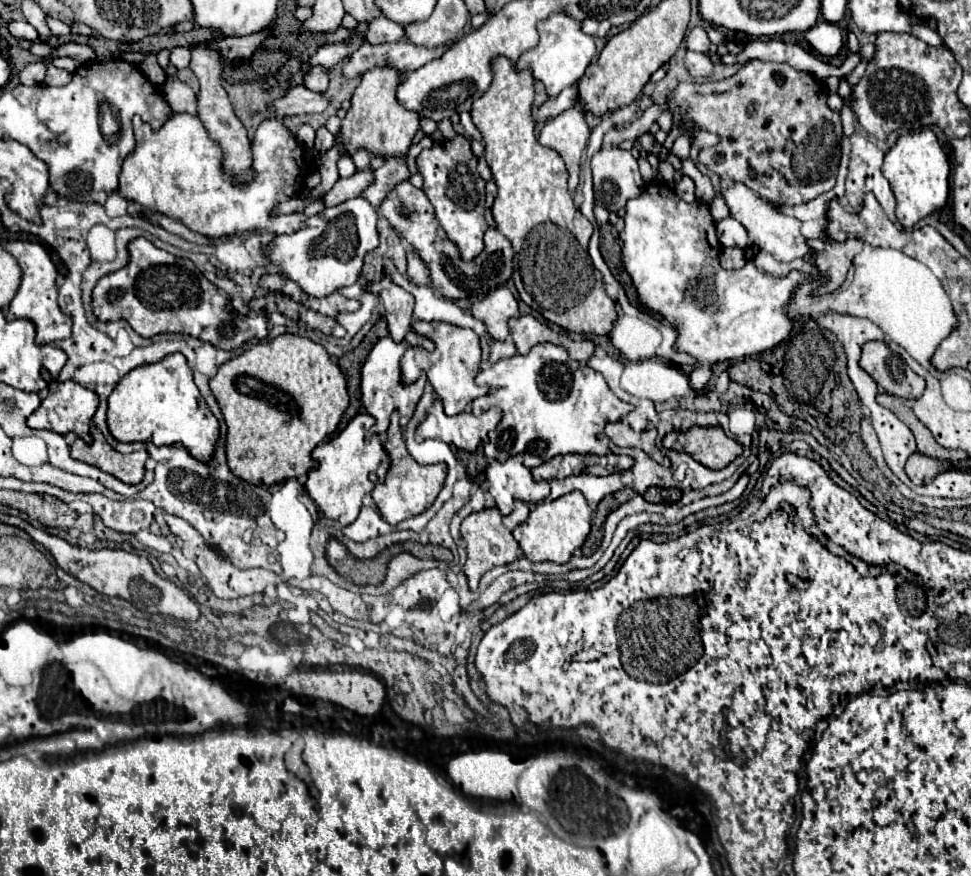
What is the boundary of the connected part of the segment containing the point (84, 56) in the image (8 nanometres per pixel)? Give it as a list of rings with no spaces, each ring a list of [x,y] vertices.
[[[66,43],[66,45],[60,45],[60,47],[56,47],[54,49],[54,55],[50,57],[50,59],[46,59],[46,61],[52,61],[54,57],[72,57],[74,61],[78,61],[80,65],[84,65],[84,63],[90,63],[90,61],[94,61],[94,49],[90,47],[90,45],[80,45],[80,43]]]

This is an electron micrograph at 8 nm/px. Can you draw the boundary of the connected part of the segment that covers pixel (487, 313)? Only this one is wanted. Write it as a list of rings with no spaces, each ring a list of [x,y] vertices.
[[[498,287],[472,305],[472,315],[486,325],[488,333],[496,341],[504,341],[510,335],[508,319],[520,315],[518,301],[508,287]]]

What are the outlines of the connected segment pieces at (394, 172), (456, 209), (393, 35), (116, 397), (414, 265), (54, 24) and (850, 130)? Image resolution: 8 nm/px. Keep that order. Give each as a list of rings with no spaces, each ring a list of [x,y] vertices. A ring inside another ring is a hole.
[[[406,155],[400,159],[390,157],[382,167],[378,167],[374,171],[374,177],[376,177],[374,187],[370,187],[370,191],[364,191],[362,195],[366,195],[366,199],[370,199],[370,203],[374,203],[374,207],[378,207],[382,203],[382,199],[386,197],[386,193],[390,191],[390,187],[394,187],[400,181],[406,181],[410,177]]]
[[[456,135],[452,141],[434,143],[430,149],[422,149],[416,157],[418,171],[424,175],[424,191],[434,205],[436,219],[446,231],[448,239],[458,245],[462,259],[470,261],[484,249],[484,231],[488,229],[484,219],[484,179],[476,169],[476,157],[470,151],[470,143],[464,135]]]
[[[376,17],[370,21],[370,29],[366,33],[368,43],[396,43],[404,37],[404,27],[386,19],[386,17]]]
[[[182,353],[140,365],[126,373],[108,397],[108,429],[122,441],[152,441],[154,445],[182,443],[196,459],[212,459],[218,439],[218,421],[192,381],[192,369]]]
[[[414,251],[408,253],[408,275],[410,279],[414,279],[414,283],[430,283],[430,273]]]
[[[46,17],[46,25],[50,27],[50,31],[56,35],[56,37],[64,37],[64,35],[70,35],[70,27],[54,17]]]
[[[845,101],[845,104],[840,111],[840,117],[844,137],[850,137],[854,133],[854,123],[856,121],[856,117],[851,108],[849,107],[847,101]]]

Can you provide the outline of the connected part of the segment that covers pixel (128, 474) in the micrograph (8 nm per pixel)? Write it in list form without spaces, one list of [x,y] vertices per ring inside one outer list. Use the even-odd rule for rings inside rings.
[[[98,429],[92,431],[92,443],[86,443],[84,439],[78,437],[72,443],[70,453],[78,461],[96,465],[102,471],[110,471],[114,477],[122,479],[124,483],[140,483],[144,477],[144,461],[148,459],[146,449],[128,455],[118,453],[106,443],[106,439],[98,433]]]

